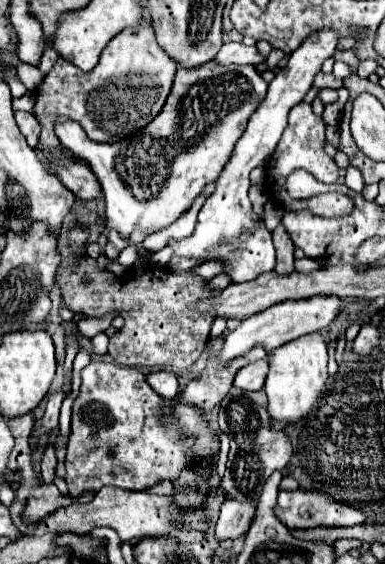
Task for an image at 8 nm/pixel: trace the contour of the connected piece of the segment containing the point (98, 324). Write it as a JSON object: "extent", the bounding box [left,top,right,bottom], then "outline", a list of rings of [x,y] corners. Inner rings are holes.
{"extent":[74,313,116,339],"outline":[[[110,313],[110,315],[104,315],[102,319],[100,317],[84,317],[78,314],[74,315],[76,320],[76,327],[80,331],[80,335],[84,335],[86,339],[92,339],[94,335],[98,335],[100,331],[106,331],[110,327],[110,321],[116,317],[116,313]]]}

